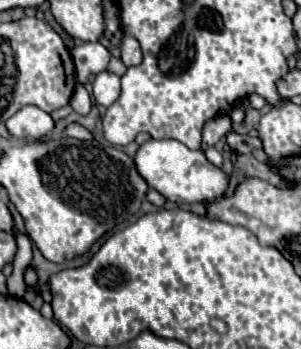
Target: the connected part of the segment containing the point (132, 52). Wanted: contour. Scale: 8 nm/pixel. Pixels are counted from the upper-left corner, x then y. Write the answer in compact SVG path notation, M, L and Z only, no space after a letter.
M124 36L124 38L122 38L120 58L122 58L122 62L124 62L126 66L136 66L136 64L140 64L142 52L140 52L140 46L136 44L136 38L130 38L130 36Z

